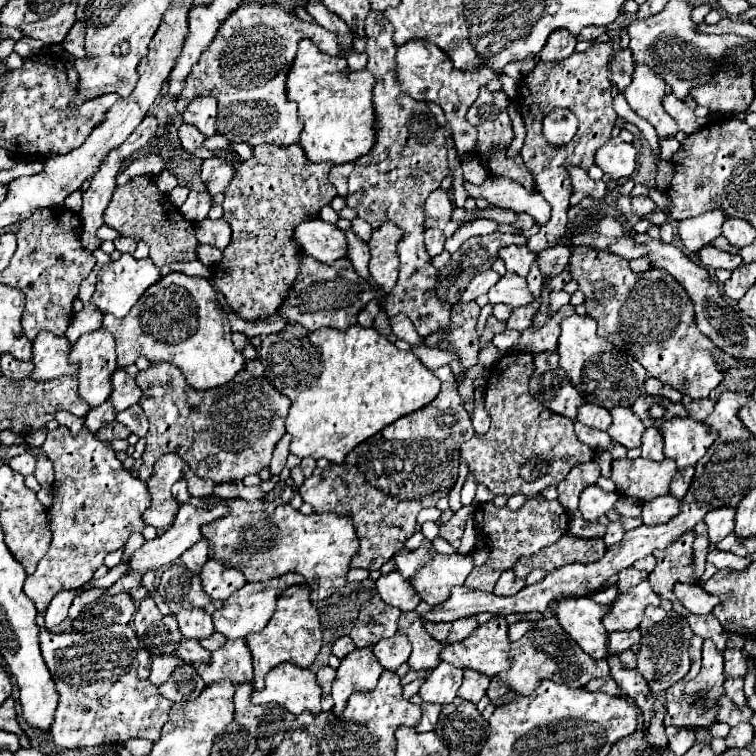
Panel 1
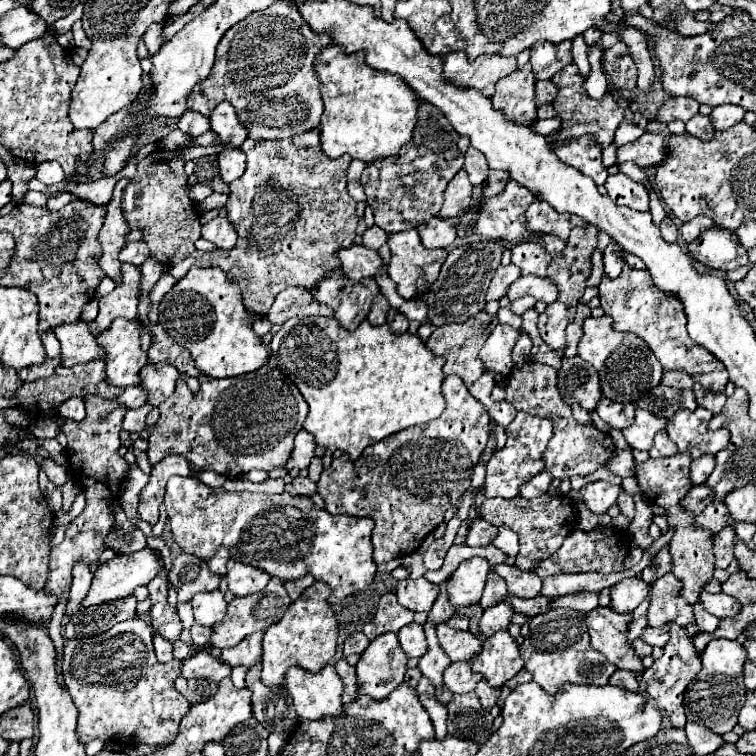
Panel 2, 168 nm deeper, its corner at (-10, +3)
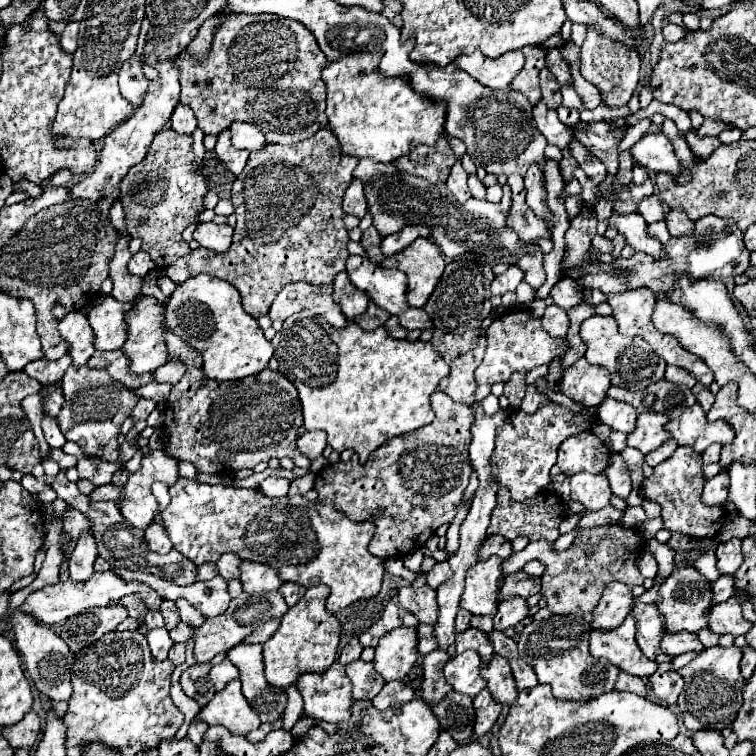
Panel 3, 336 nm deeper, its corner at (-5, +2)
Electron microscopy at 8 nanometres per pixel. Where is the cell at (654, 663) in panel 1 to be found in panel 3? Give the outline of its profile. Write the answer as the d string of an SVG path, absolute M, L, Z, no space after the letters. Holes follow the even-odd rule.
M671 662L659 664L657 672L653 676L649 676L649 684L651 684L651 690L655 692L655 696L667 706L677 704L677 698L683 690L683 678L679 676L679 672L673 670Z

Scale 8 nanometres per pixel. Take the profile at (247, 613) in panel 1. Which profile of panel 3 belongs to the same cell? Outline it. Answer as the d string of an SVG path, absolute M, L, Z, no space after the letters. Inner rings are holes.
M243 592L241 596L231 600L229 610L225 614L217 616L217 618L207 618L205 624L201 628L197 628L195 646L193 646L195 662L197 664L211 662L217 654L225 654L227 650L231 650L233 646L243 642L259 624L273 620L273 618L281 618L287 610L289 610L289 606L285 604L285 600L279 592L259 592L255 596L247 596L247 592Z

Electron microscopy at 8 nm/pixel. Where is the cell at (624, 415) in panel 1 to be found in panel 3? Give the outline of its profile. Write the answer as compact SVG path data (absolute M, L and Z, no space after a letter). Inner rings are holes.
M657 412L639 414L637 428L627 436L627 446L633 446L643 454L649 454L651 450L659 448L665 440L671 438L671 434L665 430L667 422L669 418Z

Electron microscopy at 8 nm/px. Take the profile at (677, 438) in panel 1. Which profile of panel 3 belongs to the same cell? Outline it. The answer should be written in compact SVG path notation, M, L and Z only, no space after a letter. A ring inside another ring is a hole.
M701 404L685 408L685 412L667 424L667 432L679 446L691 446L697 452L705 452L713 442L729 444L735 438L735 430L725 420L707 422Z

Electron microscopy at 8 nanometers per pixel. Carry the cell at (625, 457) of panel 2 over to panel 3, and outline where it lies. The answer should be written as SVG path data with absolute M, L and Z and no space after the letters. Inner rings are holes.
M625 448L623 452L621 452L621 456L625 458L625 462L629 464L629 468L631 468L631 480L633 480L633 488L639 488L641 484L643 484L643 454L639 452L639 450L635 450L635 448Z

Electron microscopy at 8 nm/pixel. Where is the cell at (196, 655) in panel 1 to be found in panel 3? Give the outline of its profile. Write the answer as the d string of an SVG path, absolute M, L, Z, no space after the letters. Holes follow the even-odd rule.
M175 644L173 648L171 648L171 652L169 652L169 660L171 660L171 664L173 666L181 666L181 664L185 664L185 644Z

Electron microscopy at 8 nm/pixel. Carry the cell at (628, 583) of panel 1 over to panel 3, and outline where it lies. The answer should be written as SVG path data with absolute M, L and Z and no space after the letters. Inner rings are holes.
M621 582L607 584L599 604L593 610L591 628L593 630L613 630L621 626L631 610L631 602L633 602L633 594L627 584L621 584Z

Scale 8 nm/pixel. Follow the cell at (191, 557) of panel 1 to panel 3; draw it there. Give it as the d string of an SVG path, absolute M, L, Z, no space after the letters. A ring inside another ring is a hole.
M223 554L217 562L217 568L219 568L219 574L225 578L225 580L231 580L231 578L239 578L239 564L241 564L241 558L235 556L235 554Z

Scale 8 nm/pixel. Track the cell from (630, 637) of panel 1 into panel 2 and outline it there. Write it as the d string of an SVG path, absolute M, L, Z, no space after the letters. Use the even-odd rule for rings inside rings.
M646 627L644 633L640 635L640 639L648 645L658 645L658 647L664 647L668 643L668 627L660 627L660 629L652 629L652 627Z

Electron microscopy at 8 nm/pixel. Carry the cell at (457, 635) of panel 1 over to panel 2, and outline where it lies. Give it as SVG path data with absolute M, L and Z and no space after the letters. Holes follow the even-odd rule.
M496 603L488 609L484 609L480 625L478 625L478 633L484 637L490 637L492 633L506 629L510 625L510 617L512 617L512 607L508 603Z

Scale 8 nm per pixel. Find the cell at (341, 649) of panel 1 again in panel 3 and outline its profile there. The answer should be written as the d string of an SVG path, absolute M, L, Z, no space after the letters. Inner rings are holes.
M351 638L351 640L349 640L349 644L341 650L339 662L345 666L345 664L349 664L349 662L353 662L353 660L359 660L361 652L363 652L363 646L361 646L359 638Z

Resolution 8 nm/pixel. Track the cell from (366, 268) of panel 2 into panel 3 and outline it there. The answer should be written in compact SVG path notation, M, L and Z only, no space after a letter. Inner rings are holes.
M349 256L347 274L349 274L349 280L361 292L365 292L373 304L387 310L389 314L395 314L403 328L407 328L407 330L433 330L433 324L431 324L431 318L427 316L427 312L423 308L413 308L407 304L407 296L405 296L407 294L407 276L405 276L405 272L375 266L367 258L361 258L361 256Z

